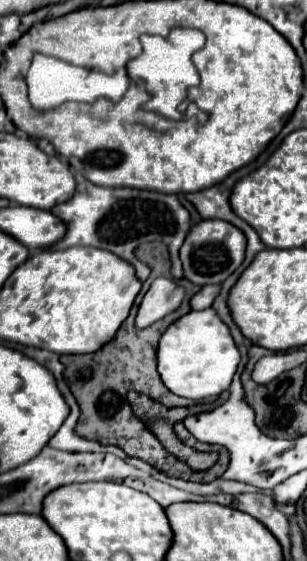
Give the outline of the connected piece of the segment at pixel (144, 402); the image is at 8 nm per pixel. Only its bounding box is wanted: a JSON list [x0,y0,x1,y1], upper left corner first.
[128,392,202,470]

